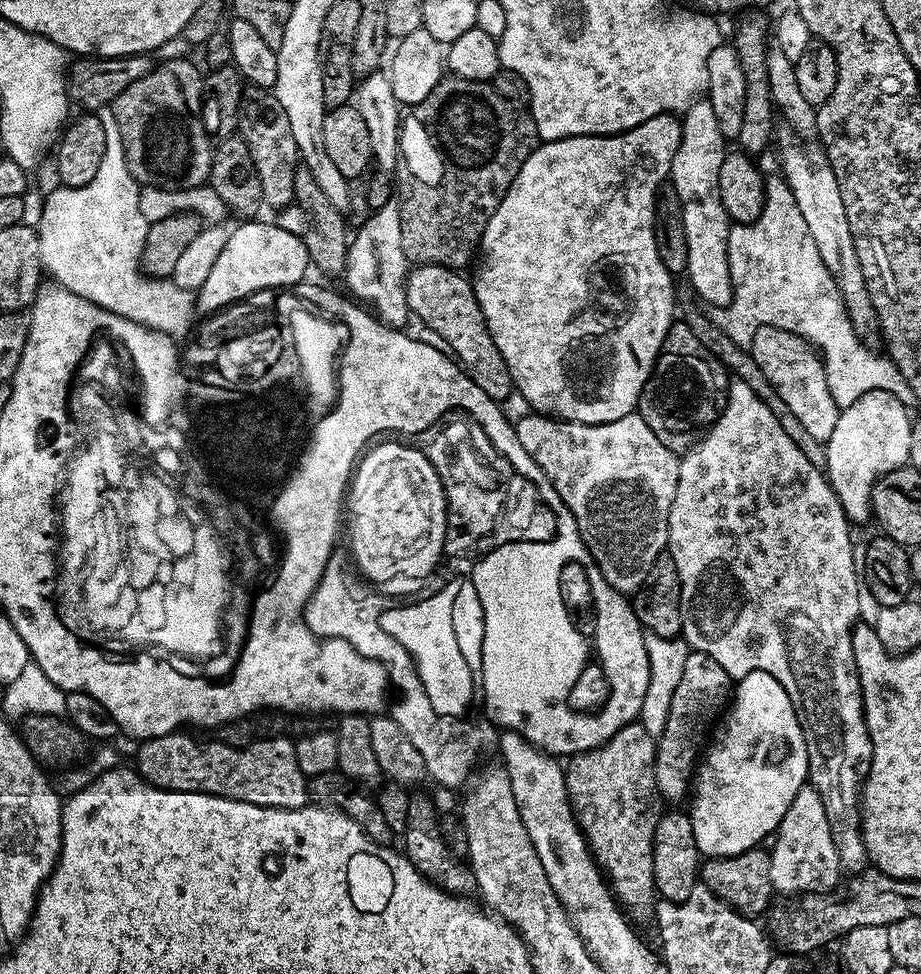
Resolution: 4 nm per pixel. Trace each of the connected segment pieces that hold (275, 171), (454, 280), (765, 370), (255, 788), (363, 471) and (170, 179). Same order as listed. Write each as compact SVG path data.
M252 88L243 101L239 120L239 135L250 146L250 158L254 158L254 170L258 170L258 182L262 182L262 198L272 210L285 208L295 201L294 178L301 163L298 146L294 142L290 121L278 98L267 88Z
M421 264L413 267L404 281L408 311L421 320L425 328L436 331L450 349L464 373L486 394L497 402L504 402L508 395L513 395L512 375L498 350L494 338L484 321L478 298L472 289L472 280L464 277L457 269L443 268L437 264Z
M759 328L750 342L752 356L762 366L762 374L770 378L778 398L790 406L791 412L802 422L804 429L821 442L827 442L834 434L834 422L840 417L840 407L830 394L830 386L824 373L824 361L819 352L801 336L781 328Z
M177 730L165 736L153 736L143 741L136 752L136 764L141 776L156 788L165 788L168 792L205 792L211 796L225 796L231 800L241 800L257 804L263 808L302 808L309 803L308 780L298 766L295 743L284 736L272 736L269 740L257 738L244 748L231 748L215 738L195 740L192 736L183 736Z
M386 442L372 450L370 448L357 463L348 498L350 508L352 504L352 550L357 564L372 581L429 577L437 569L448 532L446 492L437 467L425 458L422 451L404 442Z
M168 60L164 65L153 67L150 74L146 74L146 78L142 78L138 82L134 82L130 86L126 86L126 90L122 90L122 94L118 94L118 98L114 98L111 102L111 110L114 118L118 122L118 130L122 134L122 146L126 154L126 166L130 170L130 174L141 185L150 187L160 187L168 189L183 189L190 187L202 187L209 183L212 174L212 154L214 151L213 141L210 139L208 132L203 126L203 118L201 116L202 101L202 72L199 72L194 65L188 60Z

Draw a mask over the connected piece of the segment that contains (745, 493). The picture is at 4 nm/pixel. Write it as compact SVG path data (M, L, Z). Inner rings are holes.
M733 379L728 385L728 404L722 410L719 418L710 425L703 433L704 436L688 453L683 453L680 456L680 469L678 470L678 490L674 490L674 502L670 506L670 518L668 519L668 547L667 555L674 558L674 566L678 566L678 578L680 579L680 613L682 614L682 639L687 642L689 649L697 652L705 652L710 654L710 658L714 658L714 662L718 662L718 666L722 666L722 670L726 670L726 674L733 681L739 682L746 674L751 672L765 672L774 677L780 685L786 690L786 694L790 698L790 702L796 711L798 722L802 726L802 734L806 742L806 750L808 751L808 780L811 787L818 790L818 794L822 798L822 802L826 806L826 818L830 818L830 830L834 838L834 846L838 850L838 858L840 859L840 867L845 873L860 874L864 869L869 867L870 861L868 851L864 845L862 838L862 830L860 829L860 794L864 786L864 780L868 777L868 771L872 765L872 743L870 742L870 734L868 727L864 721L864 699L862 698L862 686L858 678L858 670L854 662L854 646L852 645L852 630L856 627L860 616L860 592L862 596L862 580L858 573L854 570L854 554L852 549L854 541L848 533L850 522L846 518L846 514L842 510L842 506L836 497L836 491L832 485L828 483L828 477L821 469L814 466L814 462L810 462L810 458L806 458L806 454L802 454L802 450L798 450L798 446L794 442L794 438L790 438L790 434L786 434L786 430L782 430L782 426L778 422L778 418L774 418L774 414L770 410L770 406L766 406L766 402L762 402L762 398L758 398L758 394L754 394L754 390L750 390L750 386L746 386L746 382Z

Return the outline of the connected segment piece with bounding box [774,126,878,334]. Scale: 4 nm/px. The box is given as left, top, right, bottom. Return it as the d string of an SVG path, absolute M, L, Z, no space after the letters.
M777 127L774 136L778 144L780 140L779 171L794 194L796 209L800 211L802 222L806 222L810 230L810 238L814 238L814 246L818 246L818 254L822 254L822 262L826 262L826 270L830 270L830 278L834 278L838 286L854 330L857 334L875 333L878 328L876 311L866 290L866 278L862 278L858 252L854 250L854 234L850 234L846 206L842 206L842 190L838 186L834 170L828 164L827 156L823 151L812 149L791 127Z

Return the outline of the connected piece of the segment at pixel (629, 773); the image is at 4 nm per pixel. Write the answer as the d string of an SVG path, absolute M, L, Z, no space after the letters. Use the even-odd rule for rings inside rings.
M627 724L618 730L618 734L597 744L596 747L578 751L572 761L567 761L564 773L568 802L572 806L580 831L588 842L592 859L606 877L616 900L636 916L644 916L647 912L649 915L653 911L656 892L652 843L658 811L656 812L655 806L648 801L656 792L656 741L657 737L647 732L643 724Z

